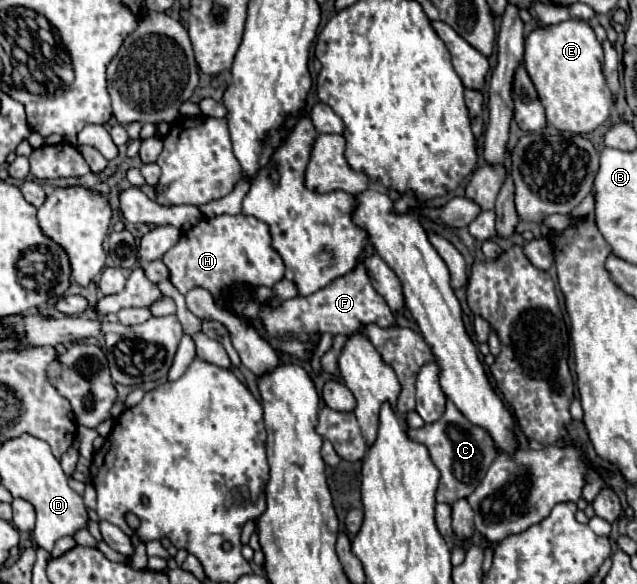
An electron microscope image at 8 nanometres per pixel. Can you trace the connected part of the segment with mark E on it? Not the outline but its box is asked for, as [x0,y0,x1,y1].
[523,18,613,134]

